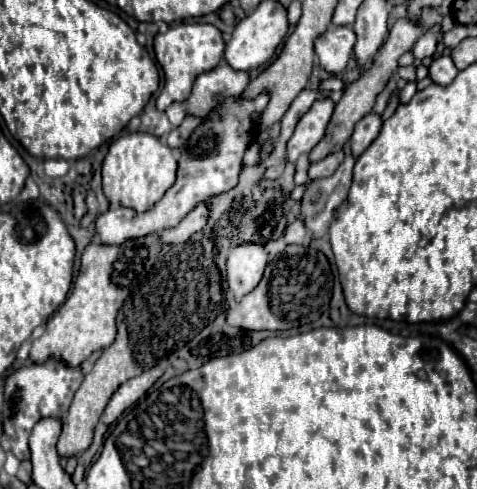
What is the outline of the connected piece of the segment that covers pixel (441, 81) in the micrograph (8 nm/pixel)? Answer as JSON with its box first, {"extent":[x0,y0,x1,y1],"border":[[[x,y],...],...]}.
{"extent":[429,55,459,87],"border":[[[449,55],[437,57],[437,59],[431,63],[431,67],[429,67],[429,77],[431,77],[431,81],[437,83],[437,85],[441,85],[441,87],[449,85],[449,83],[457,77],[457,73],[459,73],[459,71],[455,69],[455,65],[453,65],[453,61],[451,61]]]}

